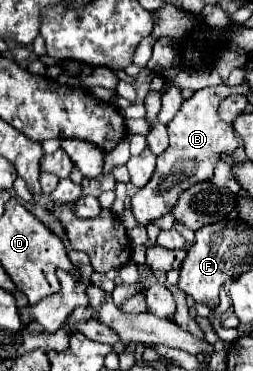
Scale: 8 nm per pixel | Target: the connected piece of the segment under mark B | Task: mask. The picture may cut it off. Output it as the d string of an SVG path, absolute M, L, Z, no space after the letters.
M207 87L195 91L193 97L183 101L181 109L167 125L169 149L157 157L157 169L151 181L131 197L131 213L139 225L149 225L167 215L183 191L199 181L207 181L213 175L213 163L237 149L233 127L221 121L217 113L217 105L223 97L227 97L227 87Z

